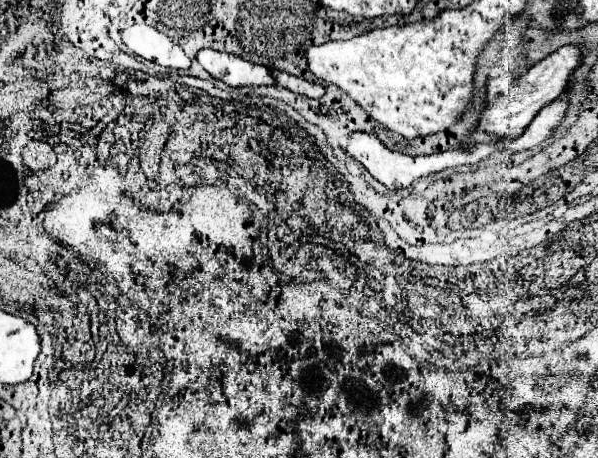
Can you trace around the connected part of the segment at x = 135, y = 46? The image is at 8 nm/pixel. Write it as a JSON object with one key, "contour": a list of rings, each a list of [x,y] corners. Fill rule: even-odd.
{"contour":[[[135,24],[121,30],[121,40],[135,56],[151,60],[159,66],[171,70],[187,70],[191,66],[191,60],[179,48],[179,44],[147,24]]]}

